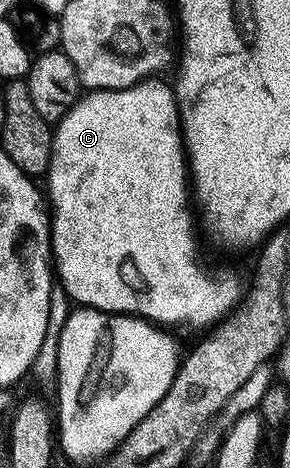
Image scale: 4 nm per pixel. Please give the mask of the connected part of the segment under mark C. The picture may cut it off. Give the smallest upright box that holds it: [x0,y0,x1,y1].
[46,78,241,329]

